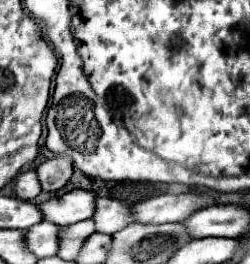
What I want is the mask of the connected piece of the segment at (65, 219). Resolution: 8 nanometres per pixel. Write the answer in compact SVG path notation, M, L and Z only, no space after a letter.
M73 189L63 197L53 197L41 203L39 207L45 215L45 221L51 221L63 227L63 225L73 225L73 223L91 219L95 213L95 201L97 201L95 191Z

